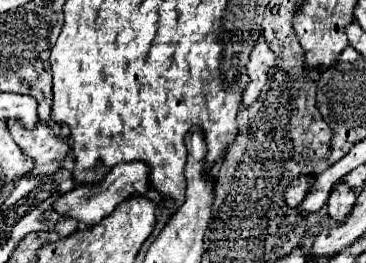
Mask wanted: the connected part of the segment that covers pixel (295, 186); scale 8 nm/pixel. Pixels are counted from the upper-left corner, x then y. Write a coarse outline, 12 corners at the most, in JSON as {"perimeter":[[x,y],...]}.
{"perimeter":[[303,175],[285,191],[285,203],[299,207],[315,177]]}

